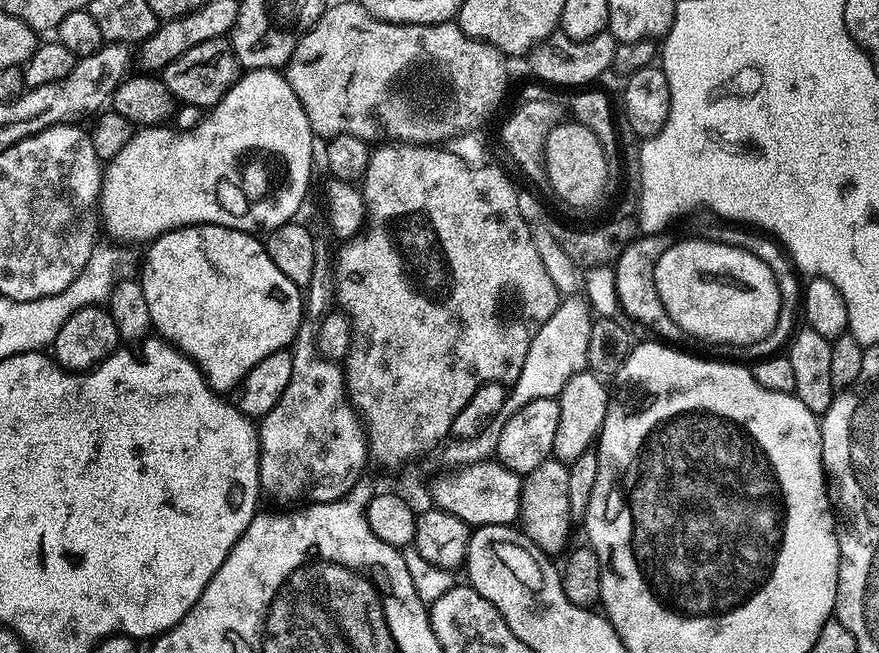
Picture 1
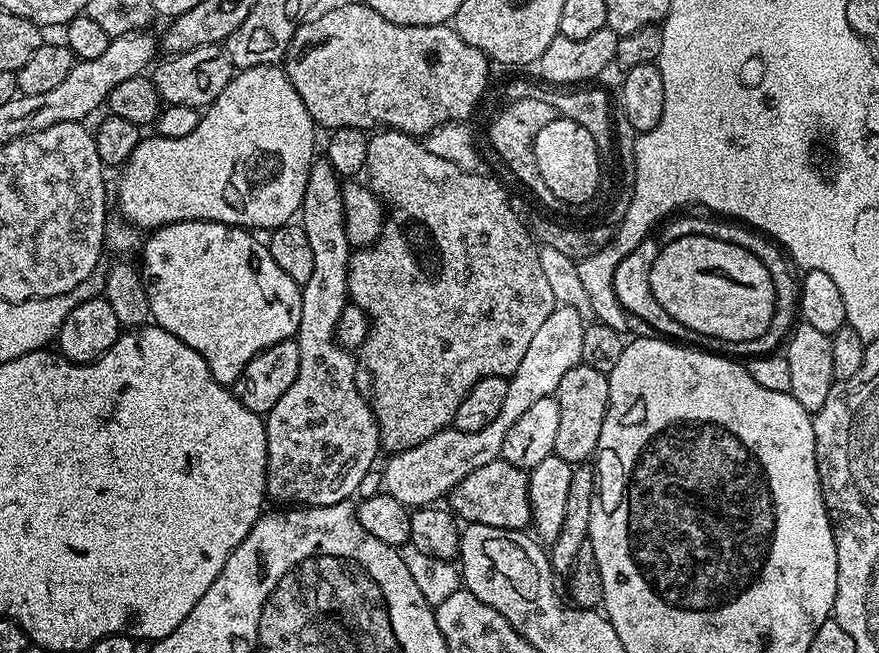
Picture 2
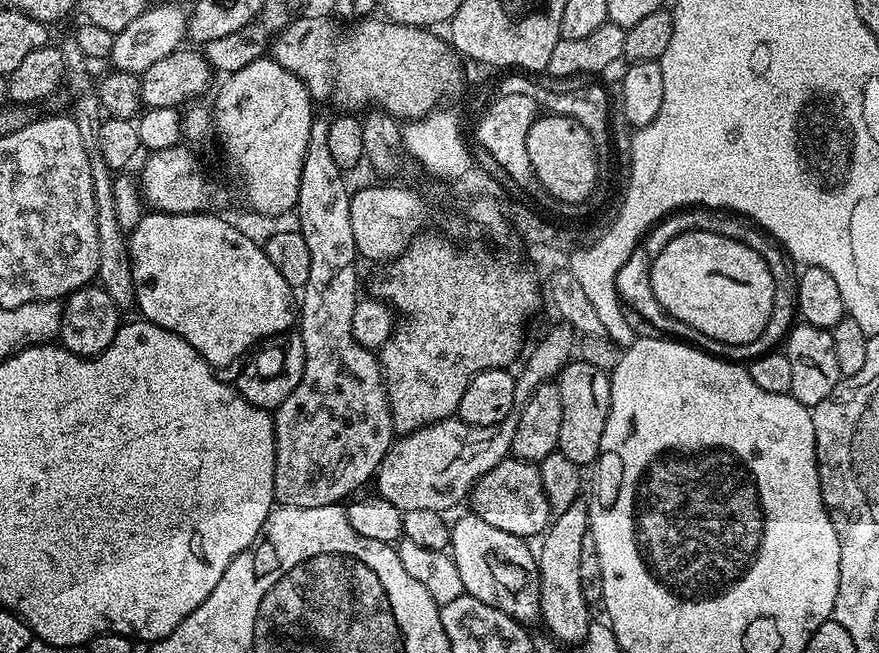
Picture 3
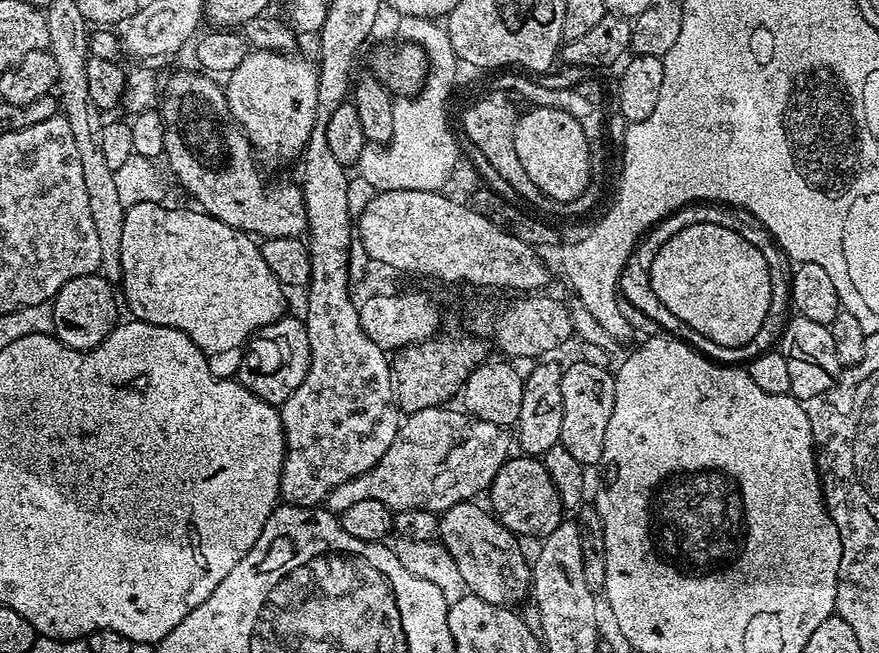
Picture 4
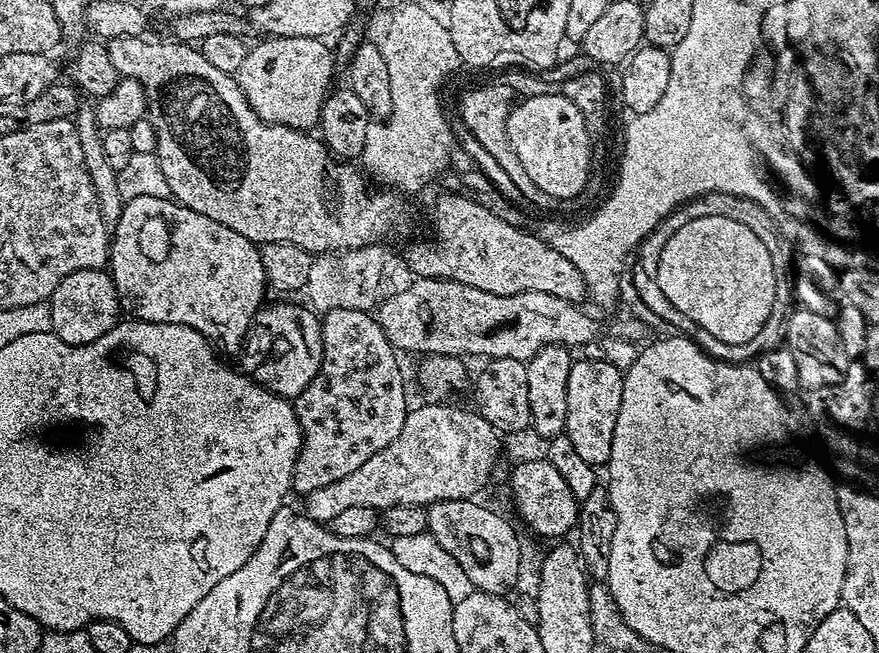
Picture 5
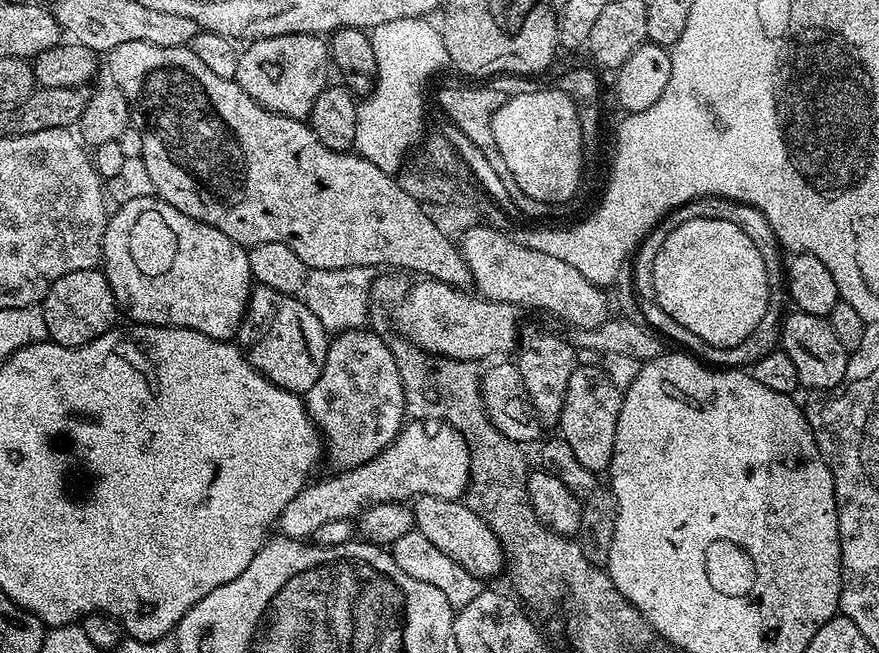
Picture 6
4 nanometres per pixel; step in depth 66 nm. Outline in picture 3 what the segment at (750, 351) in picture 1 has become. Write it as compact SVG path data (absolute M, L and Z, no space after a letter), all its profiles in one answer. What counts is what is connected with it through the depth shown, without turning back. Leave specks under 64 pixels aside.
M692 206L683 213L683 216L683 227L687 229L687 231L709 232L710 234L728 236L731 240L737 240L746 246L750 246L750 250L757 252L757 254L766 262L766 266L770 266L770 274L774 278L774 306L772 307L772 313L770 314L770 322L766 322L766 330L762 330L762 334L758 334L758 339L772 340L779 345L781 341L787 337L790 329L793 327L794 317L798 312L796 307L797 277L794 275L794 272L792 276L791 270L788 269L789 261L786 259L785 253L782 251L780 245L777 244L775 240L765 235L759 227L745 222L739 215L729 214L724 210L705 208L703 206Z

